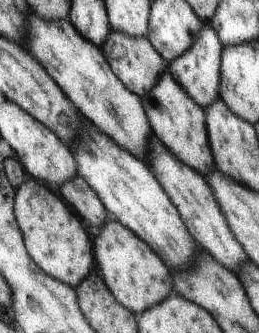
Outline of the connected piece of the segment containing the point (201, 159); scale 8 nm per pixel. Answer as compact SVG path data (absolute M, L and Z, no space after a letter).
M166 70L151 92L143 94L140 98L145 104L154 136L158 137L176 158L197 170L202 176L216 168L207 133L206 110L180 86L170 71Z

